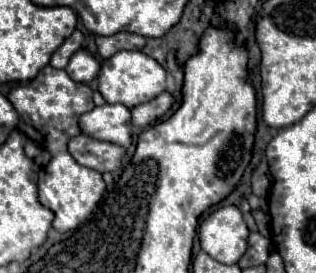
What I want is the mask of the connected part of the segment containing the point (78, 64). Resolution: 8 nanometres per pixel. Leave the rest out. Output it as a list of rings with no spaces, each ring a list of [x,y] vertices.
[[[78,50],[78,52],[70,58],[70,62],[68,62],[68,66],[66,66],[64,70],[66,70],[66,74],[68,74],[74,82],[84,82],[84,84],[88,84],[90,80],[94,80],[94,78],[98,76],[100,64],[98,64],[96,58],[94,58],[92,54],[88,54],[86,50]]]

